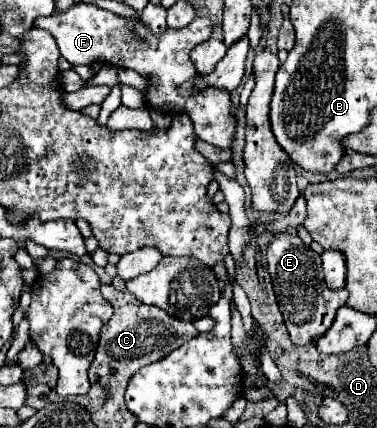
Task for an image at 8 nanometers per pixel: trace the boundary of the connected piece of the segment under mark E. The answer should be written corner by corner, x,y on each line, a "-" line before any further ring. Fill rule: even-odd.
279,233
277,237
273,237
267,247
267,263
277,303
283,313
293,345
295,347
313,345
315,339
321,337
331,327
337,309
347,303
347,289
333,291
327,287
323,279
321,257
315,251
311,251
311,247
307,247
297,235

